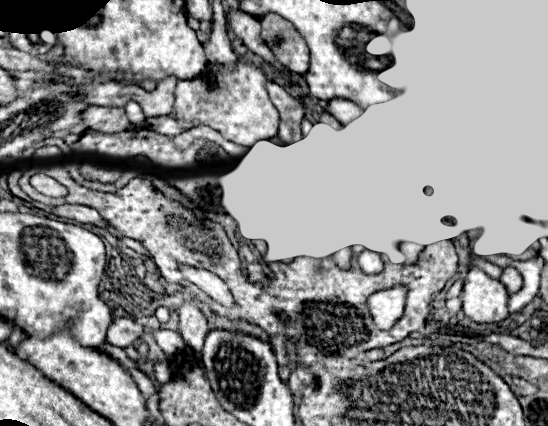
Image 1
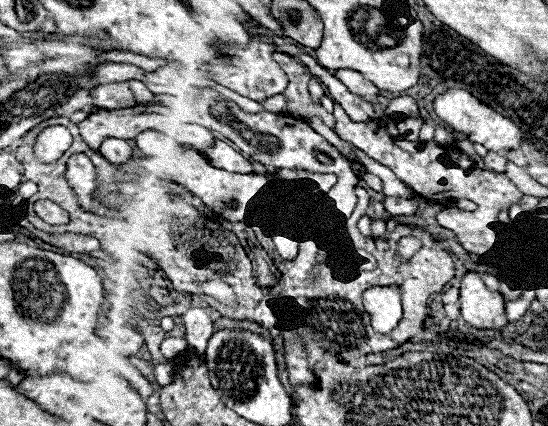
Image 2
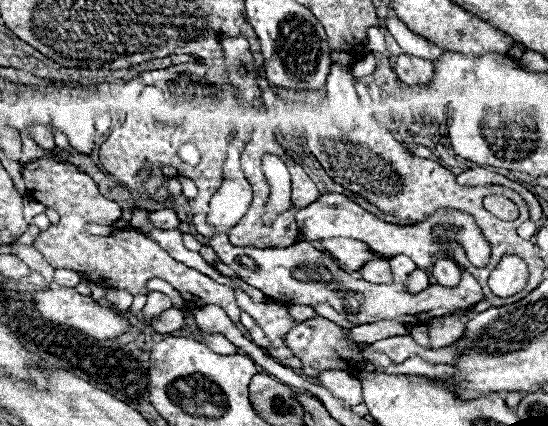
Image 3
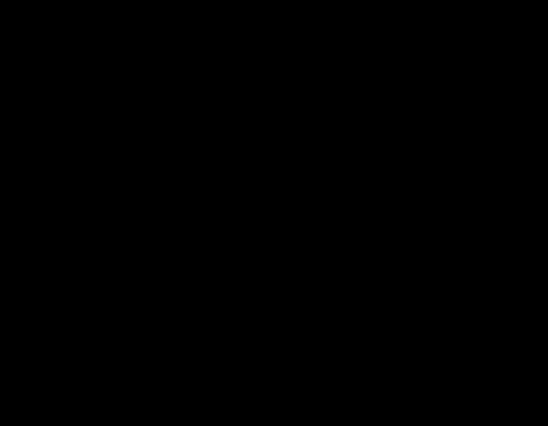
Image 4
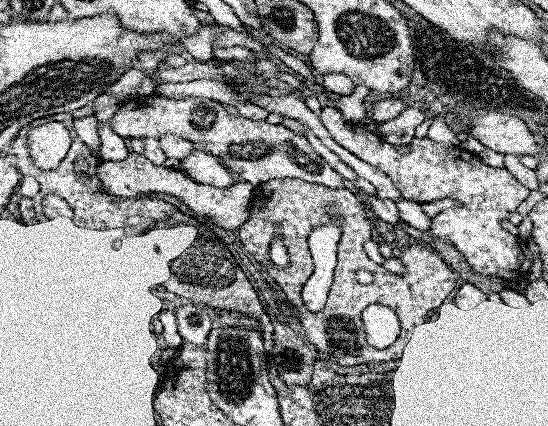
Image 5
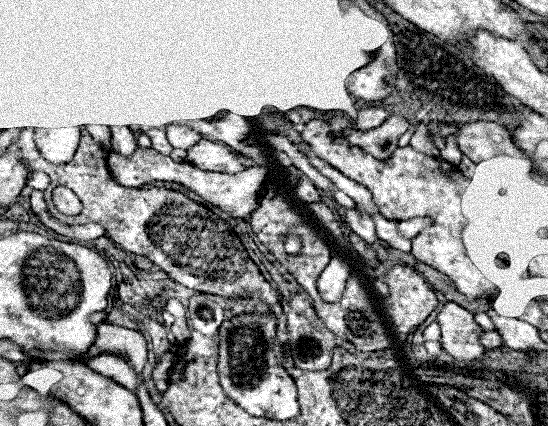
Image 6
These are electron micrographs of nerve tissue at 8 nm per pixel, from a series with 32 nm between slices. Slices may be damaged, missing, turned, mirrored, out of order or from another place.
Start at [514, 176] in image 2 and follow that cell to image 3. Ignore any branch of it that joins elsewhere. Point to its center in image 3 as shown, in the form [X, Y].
[32, 256]

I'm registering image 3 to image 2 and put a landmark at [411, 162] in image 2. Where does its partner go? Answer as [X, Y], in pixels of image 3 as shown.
[152, 269]

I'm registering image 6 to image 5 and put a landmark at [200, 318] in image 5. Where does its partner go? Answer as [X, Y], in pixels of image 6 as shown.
[211, 311]

